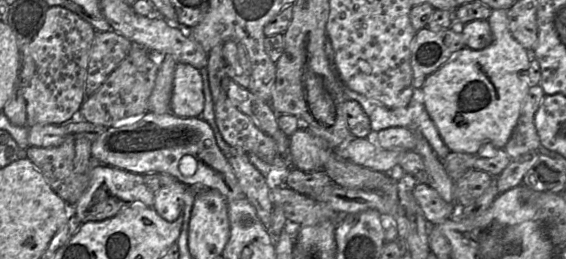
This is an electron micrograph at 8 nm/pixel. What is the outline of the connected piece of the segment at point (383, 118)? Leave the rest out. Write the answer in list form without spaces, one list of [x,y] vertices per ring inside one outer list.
[[[348,88],[345,89],[345,95],[348,100],[357,101],[368,115],[372,134],[390,127],[404,127],[411,130],[416,137],[424,137],[440,159],[451,152],[443,142],[419,96],[414,97],[405,107],[390,108],[380,101]]]

